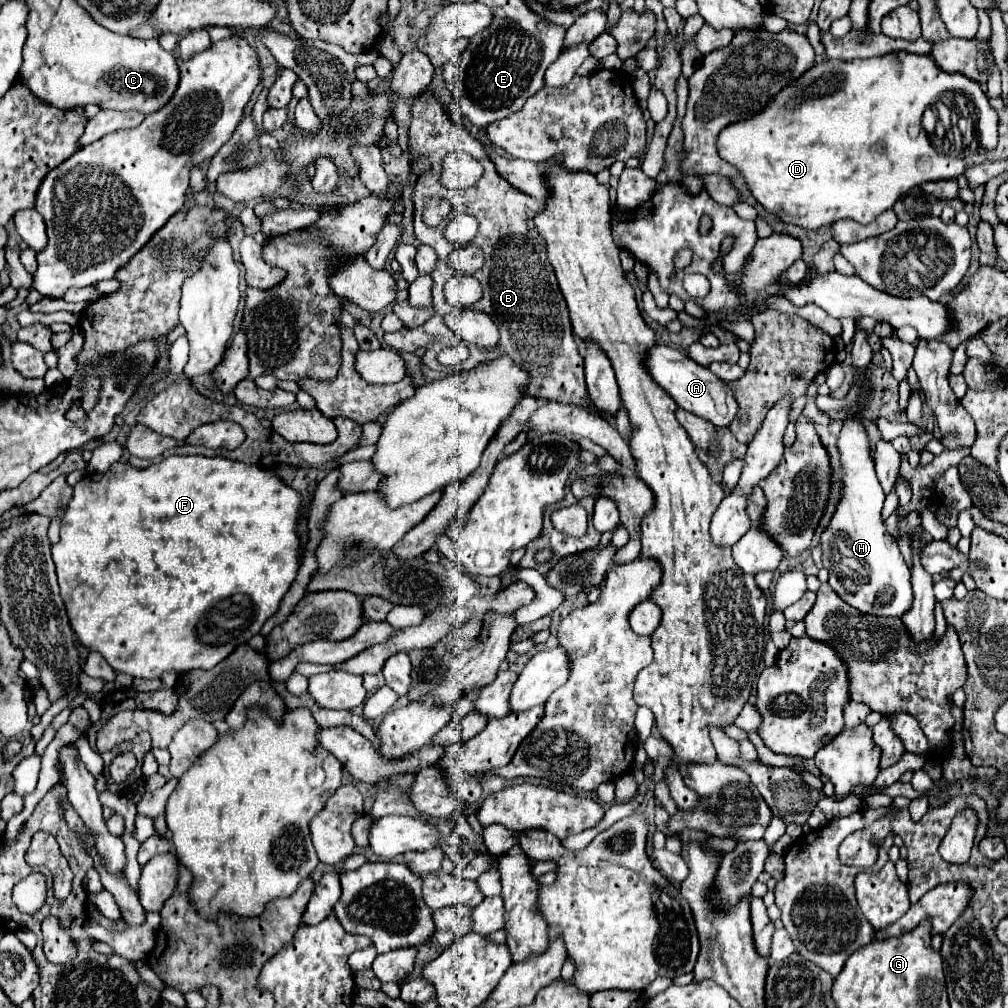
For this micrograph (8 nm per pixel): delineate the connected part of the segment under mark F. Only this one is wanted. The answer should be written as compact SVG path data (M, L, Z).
M170 456L160 464L144 470L136 470L128 464L116 462L106 476L90 474L84 476L74 486L74 496L68 502L66 514L62 518L60 542L52 546L52 560L56 564L60 596L66 604L70 624L86 648L98 650L114 670L126 672L134 678L160 678L162 672L186 672L192 668L212 670L220 664L238 644L248 642L256 636L262 624L276 614L284 594L296 578L300 568L300 522L304 520L302 494L284 484L274 470L262 466L244 466L244 462L232 462L222 456Z

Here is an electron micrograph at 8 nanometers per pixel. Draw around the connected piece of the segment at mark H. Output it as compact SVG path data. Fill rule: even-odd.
M852 416L844 422L838 438L838 450L844 466L844 490L830 526L824 530L820 542L824 550L824 568L830 572L828 584L832 590L852 608L862 614L902 618L912 608L912 584L910 568L904 562L896 540L888 534L886 524L880 518L884 492L874 472L874 460L870 456L868 436L858 420Z

